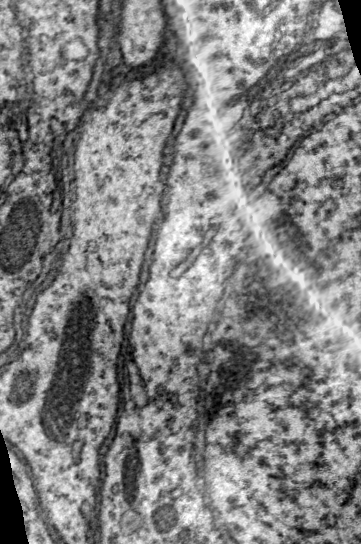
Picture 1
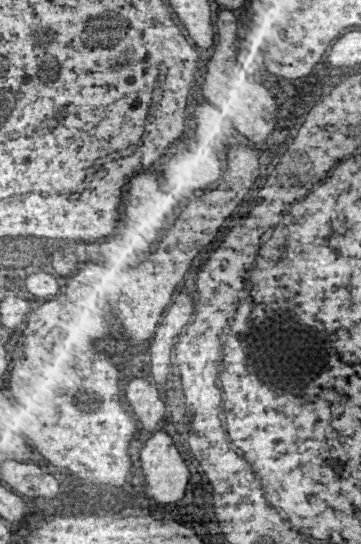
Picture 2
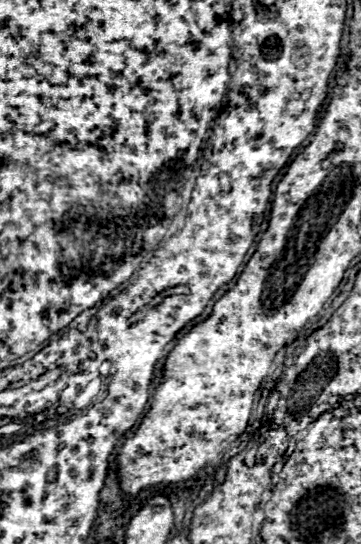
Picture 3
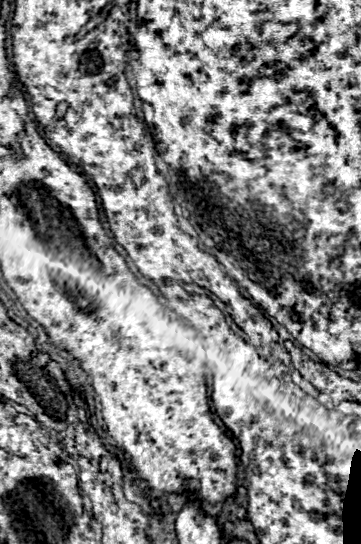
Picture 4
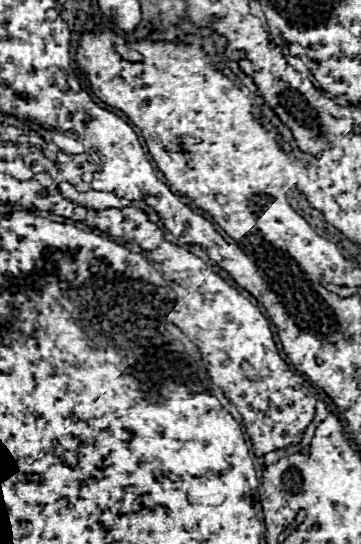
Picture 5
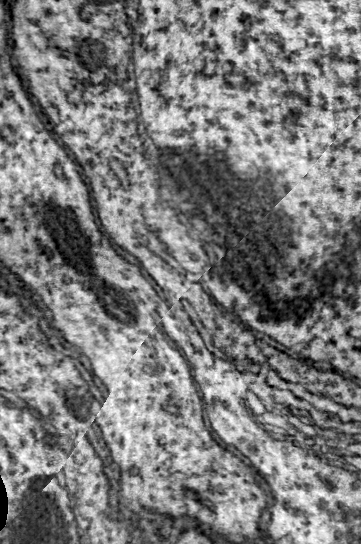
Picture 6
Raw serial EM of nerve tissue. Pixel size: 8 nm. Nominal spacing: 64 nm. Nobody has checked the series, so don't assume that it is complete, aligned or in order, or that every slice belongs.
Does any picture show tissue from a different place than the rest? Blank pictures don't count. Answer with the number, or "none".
2

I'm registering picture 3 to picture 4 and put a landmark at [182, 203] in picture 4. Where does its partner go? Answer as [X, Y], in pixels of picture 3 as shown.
[179, 205]

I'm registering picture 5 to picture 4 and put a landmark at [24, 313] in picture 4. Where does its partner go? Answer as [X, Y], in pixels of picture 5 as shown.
[309, 222]

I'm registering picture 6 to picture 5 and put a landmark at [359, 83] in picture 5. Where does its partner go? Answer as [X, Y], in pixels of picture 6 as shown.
[7, 413]

